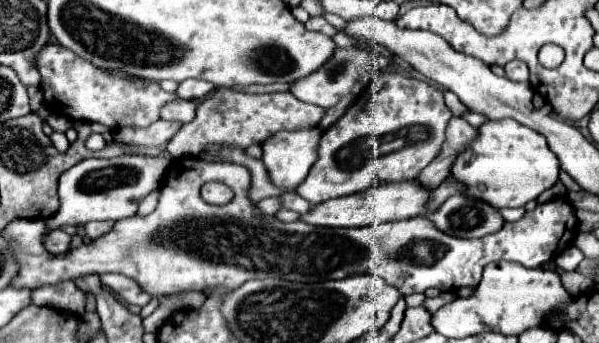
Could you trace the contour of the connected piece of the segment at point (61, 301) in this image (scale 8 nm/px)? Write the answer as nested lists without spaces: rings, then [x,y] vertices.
[[[70,280],[70,282],[60,282],[56,286],[42,286],[32,290],[32,304],[54,306],[74,314],[84,314],[86,298],[84,292],[76,288],[76,284]]]

